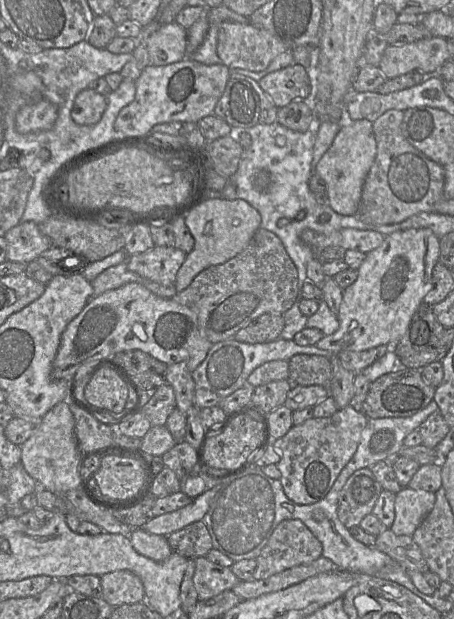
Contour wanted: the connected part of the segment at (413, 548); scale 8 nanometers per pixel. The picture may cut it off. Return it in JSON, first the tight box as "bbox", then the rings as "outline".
{"bbox":[376,528,429,572],"outline":[[[389,528],[376,537],[376,548],[398,562],[405,570],[429,572],[420,547],[412,536],[396,535]]]}

